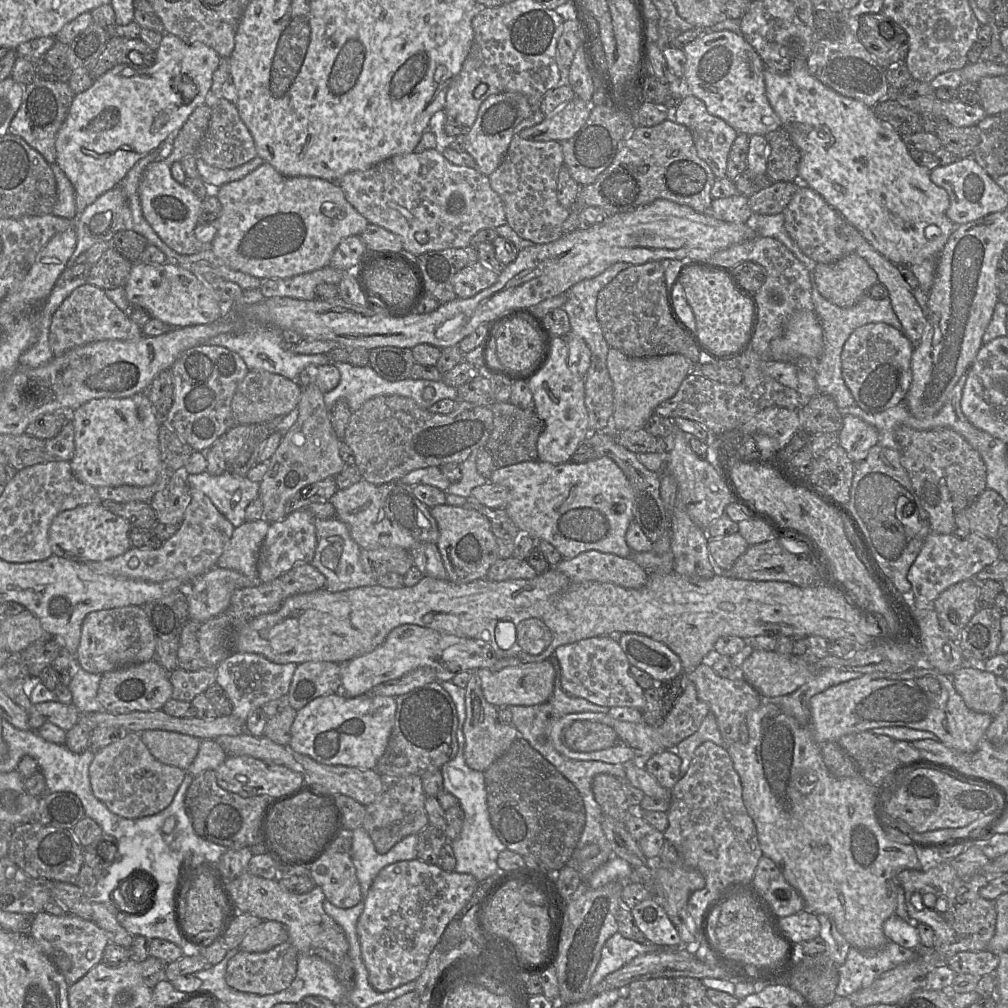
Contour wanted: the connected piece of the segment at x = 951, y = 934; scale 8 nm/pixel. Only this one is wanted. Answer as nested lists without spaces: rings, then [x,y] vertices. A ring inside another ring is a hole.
[[[949,862],[939,863],[927,871],[904,869],[897,874],[897,880],[904,889],[909,917],[934,931],[937,965],[947,963],[958,952],[985,950],[993,938],[996,929],[995,901],[979,895],[989,878],[981,873],[960,876]],[[923,894],[933,894],[936,900],[926,906],[922,901]]]

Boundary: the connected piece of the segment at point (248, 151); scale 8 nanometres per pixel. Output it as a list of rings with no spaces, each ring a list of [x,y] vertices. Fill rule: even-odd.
[[[225,98],[214,101],[207,130],[195,156],[201,158],[208,165],[220,169],[236,168],[257,156],[252,134],[240,118],[235,104]]]

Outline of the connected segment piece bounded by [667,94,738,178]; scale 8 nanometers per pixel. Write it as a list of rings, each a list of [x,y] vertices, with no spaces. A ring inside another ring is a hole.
[[[686,94],[679,101],[667,119],[686,126],[692,134],[698,156],[709,165],[716,178],[726,177],[729,152],[738,135],[734,128],[723,119],[711,115],[703,101],[691,94]]]

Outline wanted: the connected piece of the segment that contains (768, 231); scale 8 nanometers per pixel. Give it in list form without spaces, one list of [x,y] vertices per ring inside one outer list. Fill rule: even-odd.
[[[782,212],[773,215],[752,214],[746,223],[756,231],[758,237],[771,237],[780,241],[806,266],[810,273],[814,271],[817,263],[805,255],[797,243],[788,235],[784,227]]]

